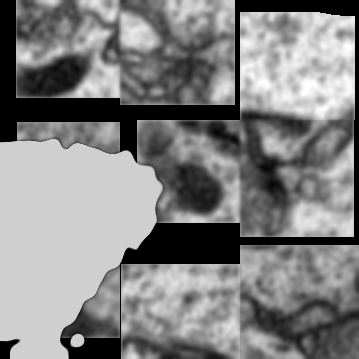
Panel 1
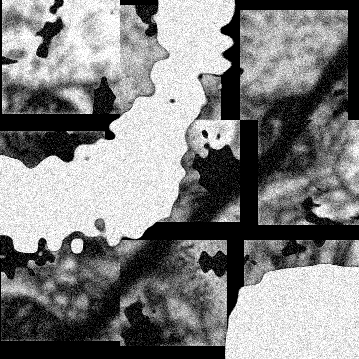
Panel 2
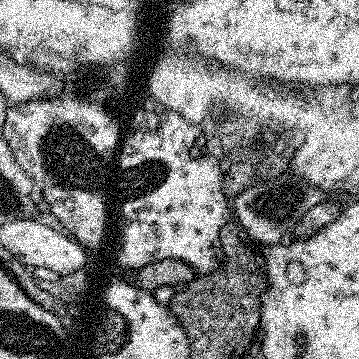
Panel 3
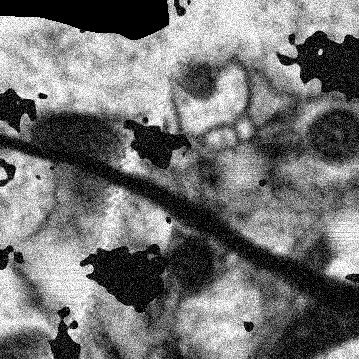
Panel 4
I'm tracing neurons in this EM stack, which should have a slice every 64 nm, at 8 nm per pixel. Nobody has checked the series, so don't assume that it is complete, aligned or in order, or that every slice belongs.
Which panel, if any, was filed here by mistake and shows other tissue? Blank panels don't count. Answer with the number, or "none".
none

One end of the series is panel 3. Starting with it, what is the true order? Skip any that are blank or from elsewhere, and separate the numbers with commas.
3, 1, 4, 2

